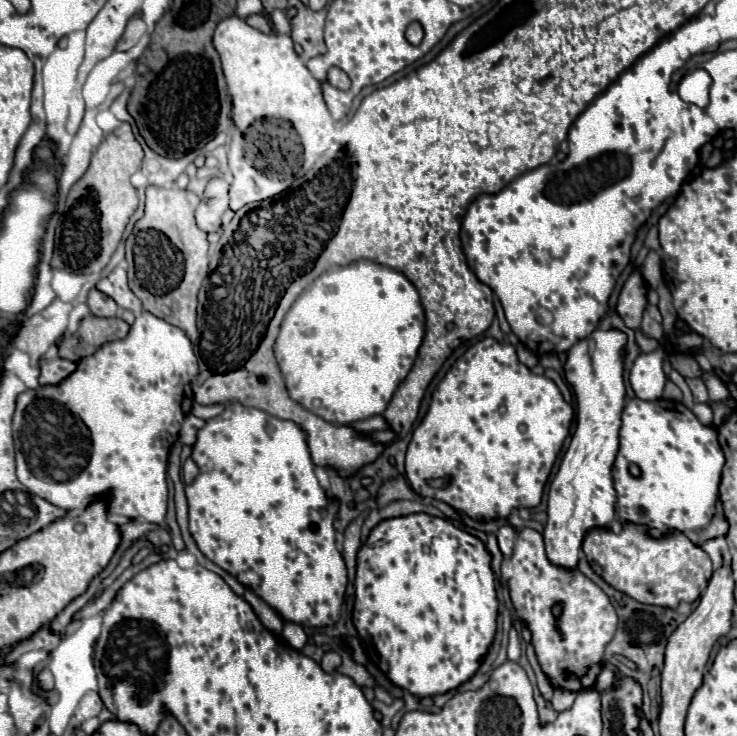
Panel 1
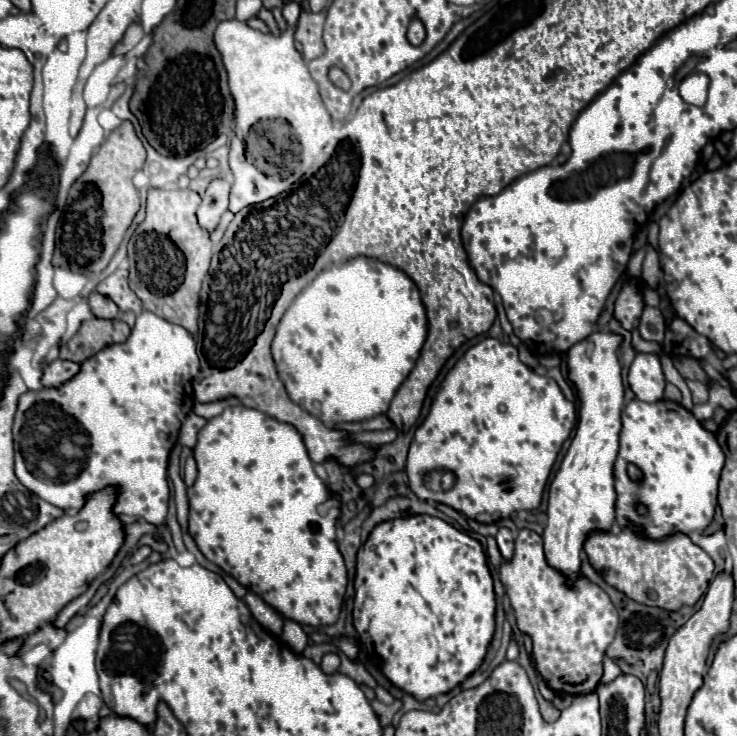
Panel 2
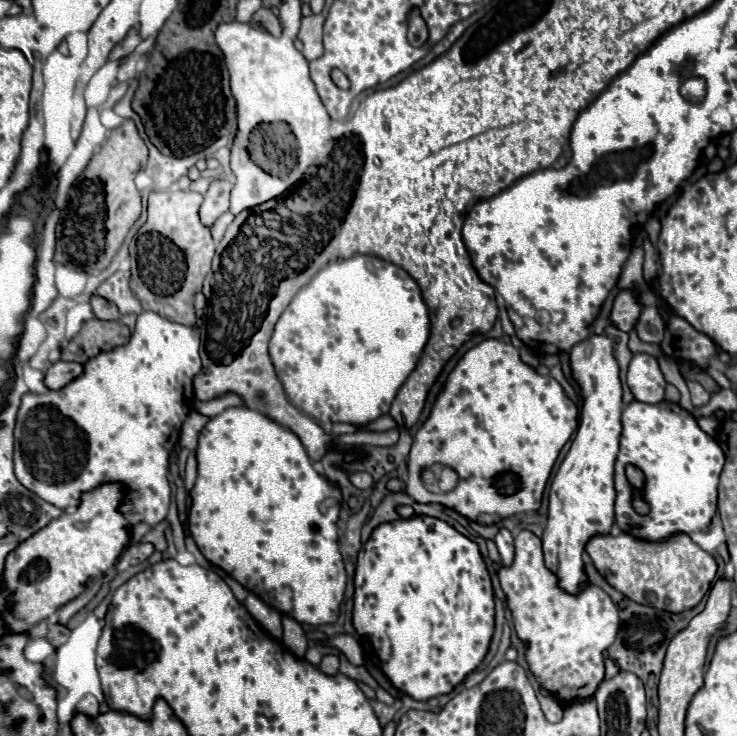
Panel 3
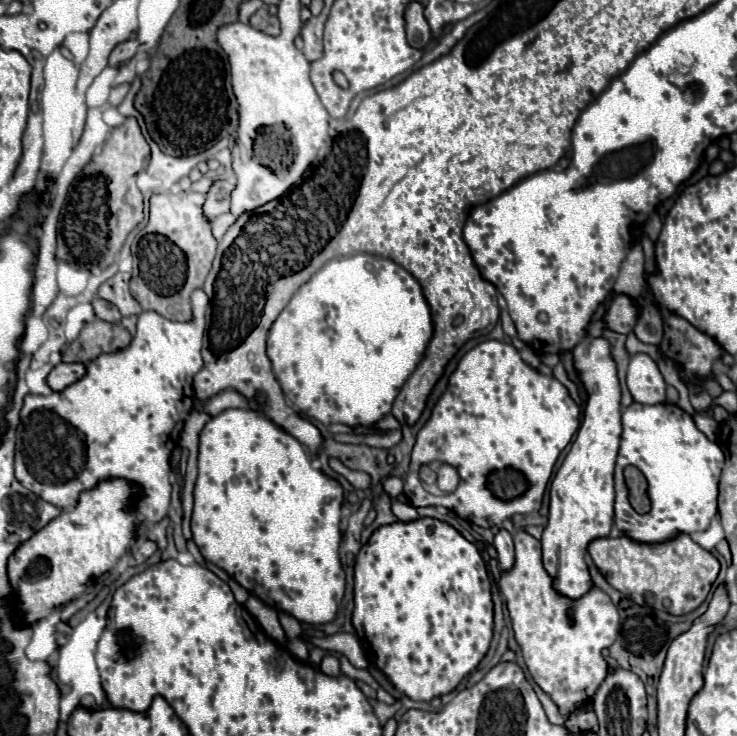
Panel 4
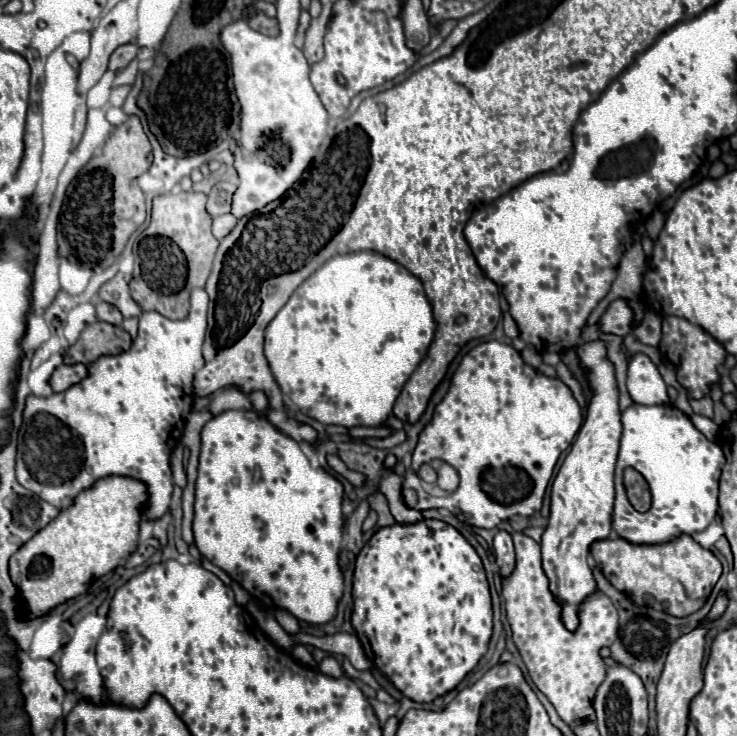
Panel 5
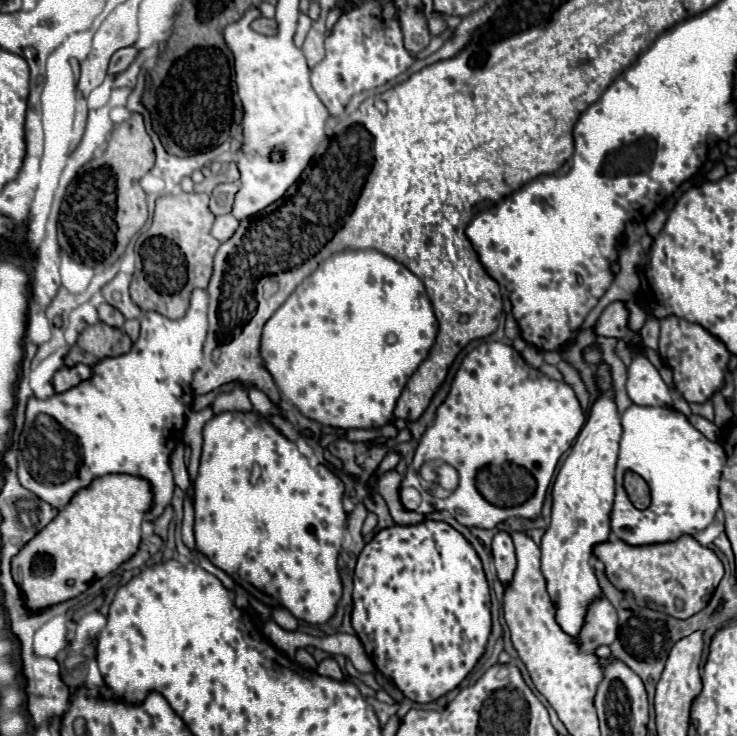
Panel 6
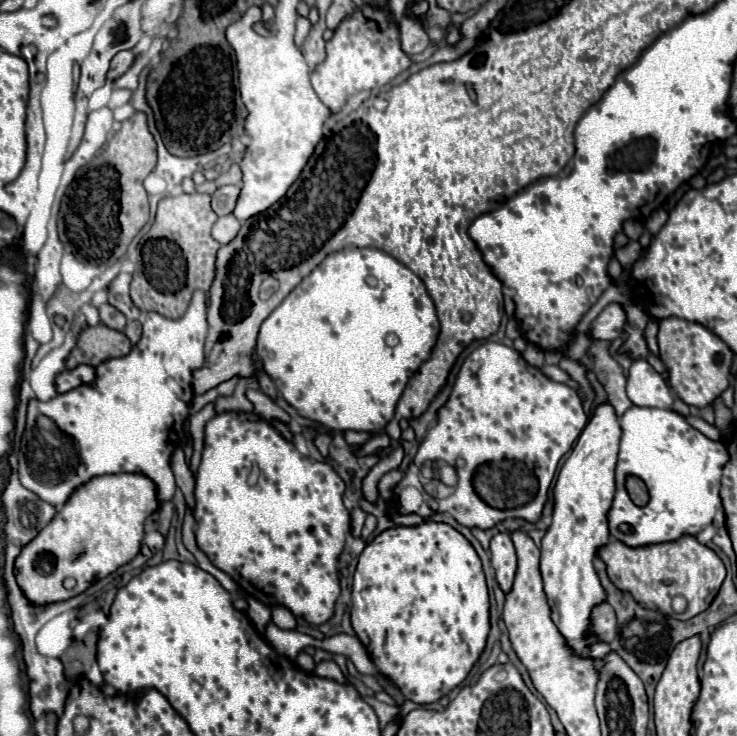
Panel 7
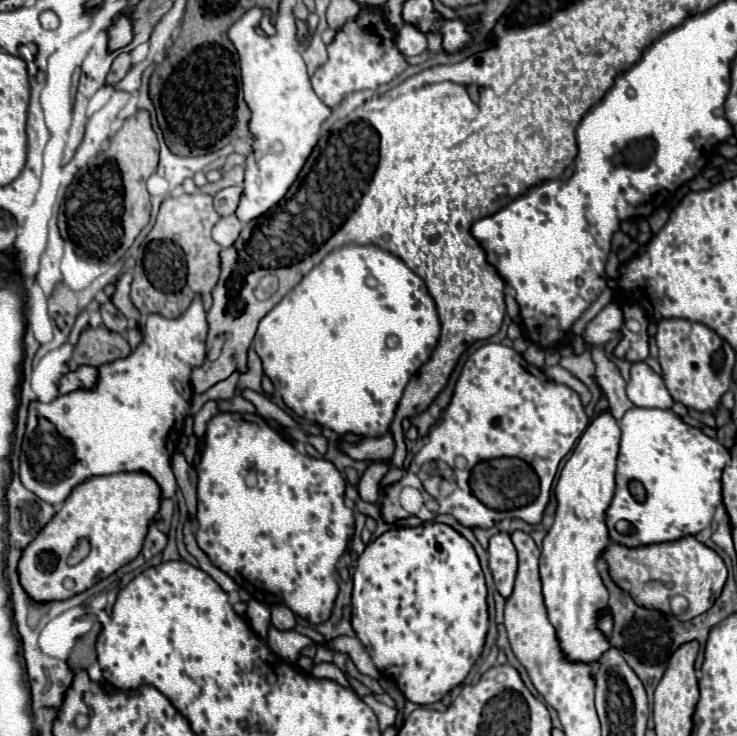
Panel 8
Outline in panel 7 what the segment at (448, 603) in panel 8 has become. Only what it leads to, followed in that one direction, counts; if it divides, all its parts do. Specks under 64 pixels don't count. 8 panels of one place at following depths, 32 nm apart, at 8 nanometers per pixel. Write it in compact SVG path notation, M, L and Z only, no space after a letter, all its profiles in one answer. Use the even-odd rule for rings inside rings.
M426 520L420 526L394 526L366 544L358 558L352 586L352 628L376 668L390 676L402 694L416 704L432 704L464 682L480 658L488 630L488 588L472 544L452 526Z

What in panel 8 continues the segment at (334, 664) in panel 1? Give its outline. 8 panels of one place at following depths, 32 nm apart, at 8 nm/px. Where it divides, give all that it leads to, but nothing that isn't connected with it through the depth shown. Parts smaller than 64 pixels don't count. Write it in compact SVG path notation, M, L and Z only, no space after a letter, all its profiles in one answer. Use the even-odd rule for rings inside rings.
M314 664L312 670L310 670L310 674L312 674L314 678L328 678L328 680L334 680L334 682L338 682L338 684L344 686L344 688L350 686L348 680L346 680L346 676L344 676L344 672L342 672L340 668L336 668L334 664Z

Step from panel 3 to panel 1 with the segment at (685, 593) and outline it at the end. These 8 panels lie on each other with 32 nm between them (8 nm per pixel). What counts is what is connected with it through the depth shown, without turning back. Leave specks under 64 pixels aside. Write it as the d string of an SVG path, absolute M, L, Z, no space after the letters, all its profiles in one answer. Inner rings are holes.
M624 524L620 534L614 534L606 528L596 528L586 534L582 550L592 570L612 588L642 604L662 608L678 608L680 602L696 602L714 572L710 556L676 530L662 538L652 538L644 526L636 524Z

